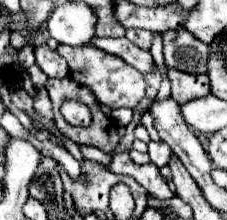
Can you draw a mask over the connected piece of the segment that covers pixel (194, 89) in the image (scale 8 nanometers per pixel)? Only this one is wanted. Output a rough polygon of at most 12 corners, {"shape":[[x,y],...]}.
{"shape":[[169,70],[171,98],[179,104],[209,94],[205,74]]}

